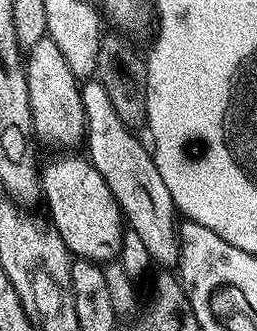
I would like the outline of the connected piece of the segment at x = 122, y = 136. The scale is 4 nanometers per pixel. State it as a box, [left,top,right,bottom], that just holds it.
[81,80,180,268]

